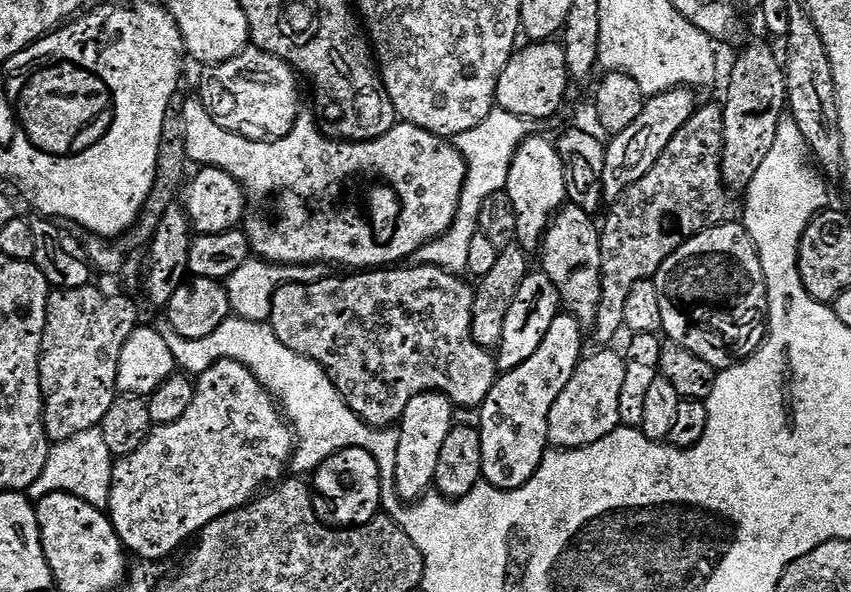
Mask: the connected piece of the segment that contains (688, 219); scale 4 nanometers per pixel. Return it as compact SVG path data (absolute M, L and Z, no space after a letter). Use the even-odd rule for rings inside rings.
M719 103L697 107L696 112L682 126L658 162L641 181L634 183L616 203L608 208L608 221L600 228L600 249L602 250L602 298L598 302L598 314L594 325L597 345L608 346L624 328L626 298L640 280L651 280L656 271L690 238L725 223L732 212L732 200L728 187L722 178L722 156L724 150L724 110Z

